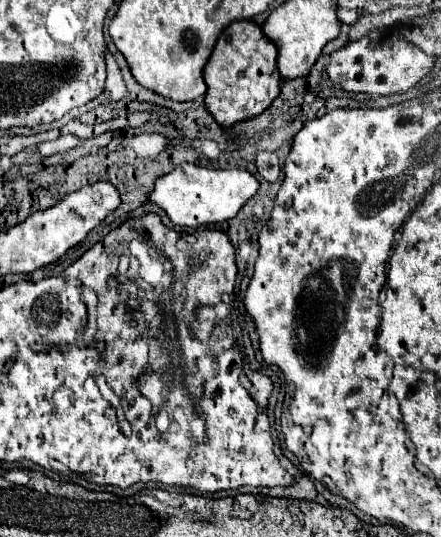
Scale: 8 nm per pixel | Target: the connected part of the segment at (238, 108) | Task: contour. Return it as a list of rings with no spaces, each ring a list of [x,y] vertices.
[[[238,21],[238,23],[230,25],[222,33],[222,37],[218,39],[214,53],[212,53],[212,57],[204,69],[204,81],[208,85],[206,109],[222,127],[232,127],[240,121],[258,117],[260,113],[264,113],[272,105],[272,101],[280,93],[280,73],[276,69],[276,49],[274,49],[274,45],[270,45],[270,41],[266,41],[262,29],[256,23]]]

